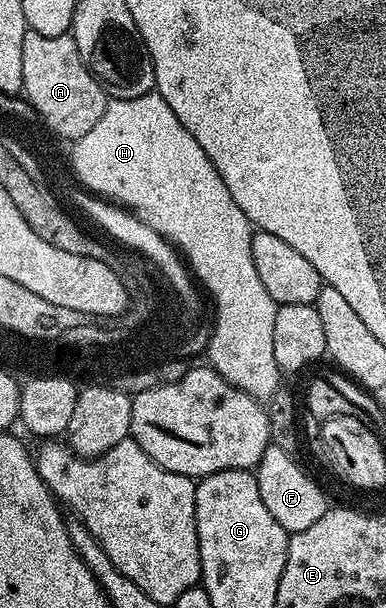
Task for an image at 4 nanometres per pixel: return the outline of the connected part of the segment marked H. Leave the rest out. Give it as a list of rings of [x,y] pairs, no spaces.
[[[157,93],[131,99],[110,99],[104,109],[104,117],[100,117],[100,121],[96,121],[96,125],[92,125],[92,129],[88,129],[88,133],[84,133],[84,137],[73,141],[70,165],[77,182],[86,191],[99,197],[105,197],[107,200],[137,213],[147,223],[157,228],[181,252],[189,270],[202,283],[209,298],[210,295],[214,298],[214,331],[212,327],[208,335],[208,342],[204,347],[205,358],[210,358],[207,359],[209,366],[224,376],[232,386],[248,393],[253,399],[269,400],[284,379],[283,372],[279,371],[276,365],[276,353],[272,353],[272,329],[276,329],[276,313],[279,304],[274,303],[272,297],[268,297],[268,289],[264,289],[260,276],[256,274],[256,265],[252,265],[252,224],[248,221],[248,217],[244,217],[244,209],[240,209],[240,205],[236,205],[236,201],[232,201],[232,193],[228,193],[228,185],[224,185],[220,173],[216,173],[216,165],[212,165],[212,161],[208,161],[208,153],[204,153],[204,149],[200,149],[196,137],[192,137],[192,133],[188,133],[188,129],[184,129],[184,125],[180,125],[180,117],[176,117],[176,113],[172,113],[172,109],[168,109],[168,101],[164,101],[164,97],[160,97]]]

